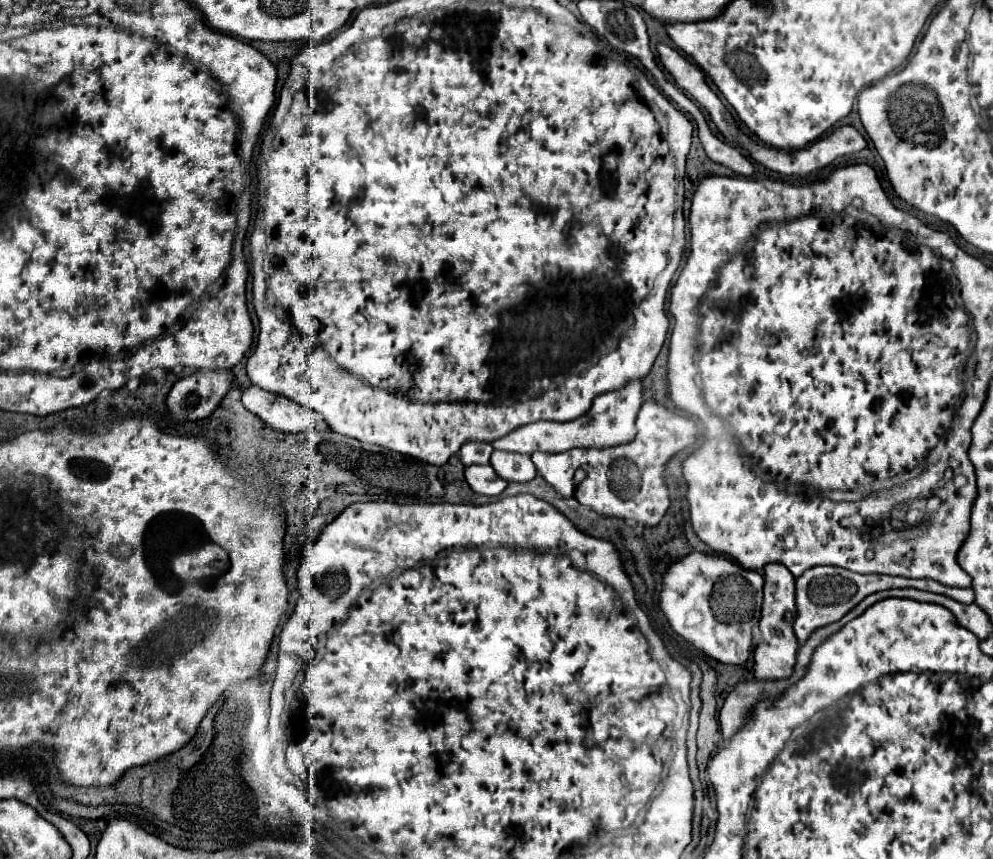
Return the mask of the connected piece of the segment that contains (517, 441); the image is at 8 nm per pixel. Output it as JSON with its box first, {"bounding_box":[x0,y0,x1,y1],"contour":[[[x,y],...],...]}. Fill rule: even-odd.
{"bounding_box":[492,379,642,455],"contour":[[[638,379],[628,381],[624,387],[616,391],[602,393],[600,397],[594,399],[590,411],[574,421],[566,423],[556,423],[556,421],[536,421],[522,425],[502,439],[492,441],[494,449],[502,451],[514,451],[514,453],[526,453],[532,455],[534,451],[544,451],[544,453],[562,453],[572,447],[612,447],[612,445],[622,445],[634,439],[636,435],[636,415],[642,405],[642,383]],[[524,445],[532,445],[532,449],[524,449]]]}

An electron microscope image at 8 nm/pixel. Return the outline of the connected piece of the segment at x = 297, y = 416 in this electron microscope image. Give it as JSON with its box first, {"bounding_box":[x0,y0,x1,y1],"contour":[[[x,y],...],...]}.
{"bounding_box":[242,385,316,433],"contour":[[[256,385],[242,393],[242,403],[248,411],[258,415],[268,427],[282,433],[300,433],[312,427],[316,413],[302,403],[288,397],[264,391]]]}

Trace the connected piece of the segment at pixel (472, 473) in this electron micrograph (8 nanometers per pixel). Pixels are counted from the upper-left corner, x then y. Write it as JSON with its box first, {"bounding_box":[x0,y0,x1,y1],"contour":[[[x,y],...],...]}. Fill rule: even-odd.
{"bounding_box":[466,465,508,497],"contour":[[[470,465],[470,467],[466,467],[466,481],[468,481],[468,485],[474,493],[488,495],[488,497],[500,495],[508,485],[504,479],[500,479],[496,475],[496,471],[490,465]]]}

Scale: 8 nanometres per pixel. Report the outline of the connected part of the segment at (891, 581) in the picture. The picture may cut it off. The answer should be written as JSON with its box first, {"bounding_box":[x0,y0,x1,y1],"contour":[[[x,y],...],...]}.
{"bounding_box":[794,567,974,645],"contour":[[[812,567],[804,575],[796,579],[796,621],[794,621],[794,631],[798,637],[798,643],[804,645],[806,639],[818,629],[828,623],[834,623],[842,619],[852,607],[856,607],[864,597],[884,591],[884,589],[894,589],[894,587],[914,587],[922,591],[932,591],[932,593],[942,593],[948,595],[960,603],[974,603],[974,591],[972,589],[958,589],[958,587],[948,587],[942,583],[936,583],[932,579],[908,579],[908,577],[890,577],[890,575],[862,575],[862,573],[852,573],[848,569],[840,567]]]}

